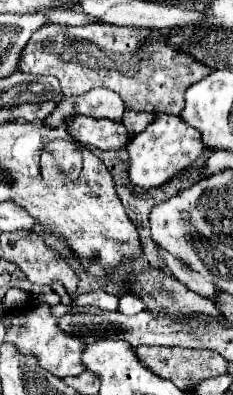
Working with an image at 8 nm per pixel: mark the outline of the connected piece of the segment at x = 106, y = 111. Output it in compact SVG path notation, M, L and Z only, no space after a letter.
M90 89L84 95L62 95L56 109L44 117L44 125L48 127L68 127L68 119L74 115L88 115L88 117L110 117L120 121L124 113L124 103L120 95L110 89Z

